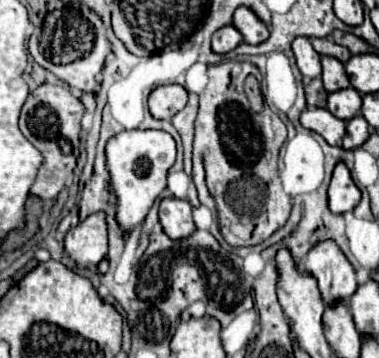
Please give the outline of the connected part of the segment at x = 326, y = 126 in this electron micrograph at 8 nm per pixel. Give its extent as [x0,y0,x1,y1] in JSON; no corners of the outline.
[301,107,347,145]

